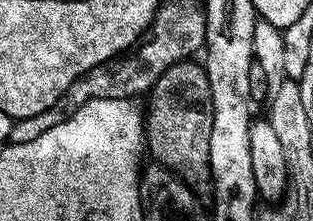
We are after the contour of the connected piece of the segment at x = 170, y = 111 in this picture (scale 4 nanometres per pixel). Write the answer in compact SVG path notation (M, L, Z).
M195 61L175 63L149 92L145 103L145 147L156 164L174 171L192 191L206 197L212 194L211 166L209 165L209 133L213 129L213 97L209 93L209 77L202 66Z

